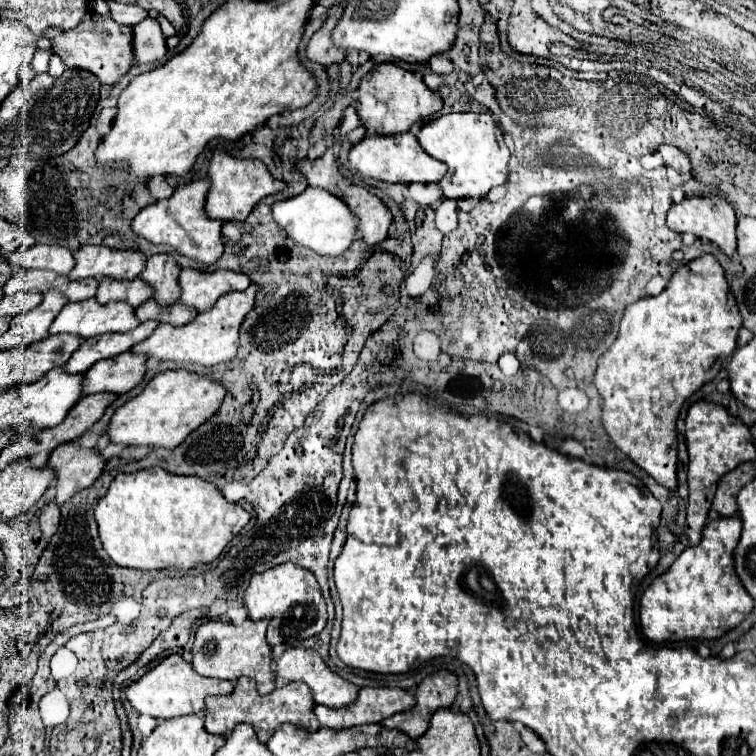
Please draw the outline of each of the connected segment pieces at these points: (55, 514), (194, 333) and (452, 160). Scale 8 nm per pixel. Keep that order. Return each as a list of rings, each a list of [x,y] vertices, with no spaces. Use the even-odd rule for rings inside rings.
[[[49,502],[43,508],[43,512],[39,516],[39,524],[41,524],[41,532],[43,532],[45,538],[51,538],[57,532],[57,528],[59,528],[59,508],[57,508],[55,502]]]
[[[251,284],[247,290],[221,296],[211,310],[205,314],[199,314],[189,326],[175,328],[175,326],[165,326],[159,324],[153,334],[143,340],[139,346],[133,346],[133,354],[145,354],[147,358],[159,358],[159,360],[171,360],[171,362],[191,362],[199,366],[217,366],[221,362],[229,362],[237,356],[237,346],[239,346],[239,326],[243,318],[251,312],[255,304],[255,292],[257,286]]]
[[[459,112],[447,114],[427,122],[417,136],[421,148],[435,160],[447,164],[447,172],[437,184],[443,198],[483,198],[491,188],[505,184],[509,148],[505,146],[503,132],[489,114]]]

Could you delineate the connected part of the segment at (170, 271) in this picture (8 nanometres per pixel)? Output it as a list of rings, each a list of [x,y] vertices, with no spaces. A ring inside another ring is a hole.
[[[157,254],[147,260],[145,270],[141,272],[141,280],[145,280],[153,288],[153,300],[167,308],[179,298],[177,290],[177,278],[179,278],[179,268],[175,260],[167,254]]]

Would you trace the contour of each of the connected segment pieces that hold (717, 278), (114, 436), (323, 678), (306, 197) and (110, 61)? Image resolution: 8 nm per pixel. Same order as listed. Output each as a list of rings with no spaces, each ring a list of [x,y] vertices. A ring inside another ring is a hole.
[[[707,254],[677,268],[659,296],[641,298],[627,306],[615,342],[597,362],[593,384],[603,400],[601,424],[605,432],[623,454],[669,490],[677,488],[677,414],[695,390],[717,376],[715,362],[733,354],[739,328],[741,316],[737,314],[737,304],[725,282],[723,268],[715,256]]]
[[[169,370],[153,376],[145,390],[125,402],[111,416],[105,434],[113,444],[123,446],[161,446],[177,448],[197,426],[217,412],[225,396],[225,388],[207,376],[189,374],[185,370]]]
[[[287,648],[285,654],[277,660],[277,670],[275,672],[283,680],[305,682],[311,688],[315,704],[323,704],[323,706],[329,706],[329,708],[343,708],[345,704],[351,704],[357,698],[357,692],[359,692],[359,688],[355,684],[351,684],[351,682],[339,678],[337,674],[333,674],[315,650],[307,650],[307,648]]]
[[[305,188],[305,192],[301,192],[295,198],[275,202],[273,218],[275,218],[277,226],[287,234],[287,238],[295,240],[303,248],[313,250],[315,254],[339,256],[351,246],[351,242],[357,236],[357,218],[353,218],[353,214],[349,214],[349,208],[345,206],[345,202],[341,202],[337,196],[329,194],[327,190]]]
[[[87,12],[85,18],[73,30],[61,32],[51,42],[51,50],[57,52],[67,68],[85,68],[93,72],[103,84],[115,84],[119,78],[133,66],[133,54],[129,50],[131,28],[121,26],[113,20],[101,20],[93,12]]]

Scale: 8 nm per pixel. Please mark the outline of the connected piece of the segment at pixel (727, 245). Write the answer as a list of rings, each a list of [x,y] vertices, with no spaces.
[[[713,194],[709,198],[703,198],[703,196],[691,196],[691,198],[685,198],[681,204],[673,204],[669,214],[667,214],[667,226],[673,230],[673,232],[679,232],[679,234],[685,234],[685,232],[691,232],[695,234],[697,238],[705,238],[713,244],[719,246],[719,250],[723,254],[727,254],[729,258],[735,256],[737,252],[737,238],[735,238],[735,226],[737,226],[737,218],[735,218],[735,210],[731,204],[725,202],[723,196],[719,194]]]

